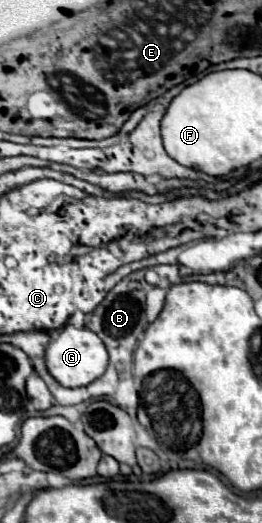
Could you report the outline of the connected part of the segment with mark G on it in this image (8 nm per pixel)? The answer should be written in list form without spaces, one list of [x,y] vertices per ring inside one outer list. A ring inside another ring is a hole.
[[[73,325],[63,327],[59,337],[55,341],[51,341],[47,351],[45,351],[47,371],[63,387],[85,387],[85,385],[89,385],[91,381],[95,381],[97,377],[101,377],[105,373],[107,363],[109,363],[109,355],[107,355],[103,341],[93,331],[89,331],[85,327],[83,329],[77,329]]]

